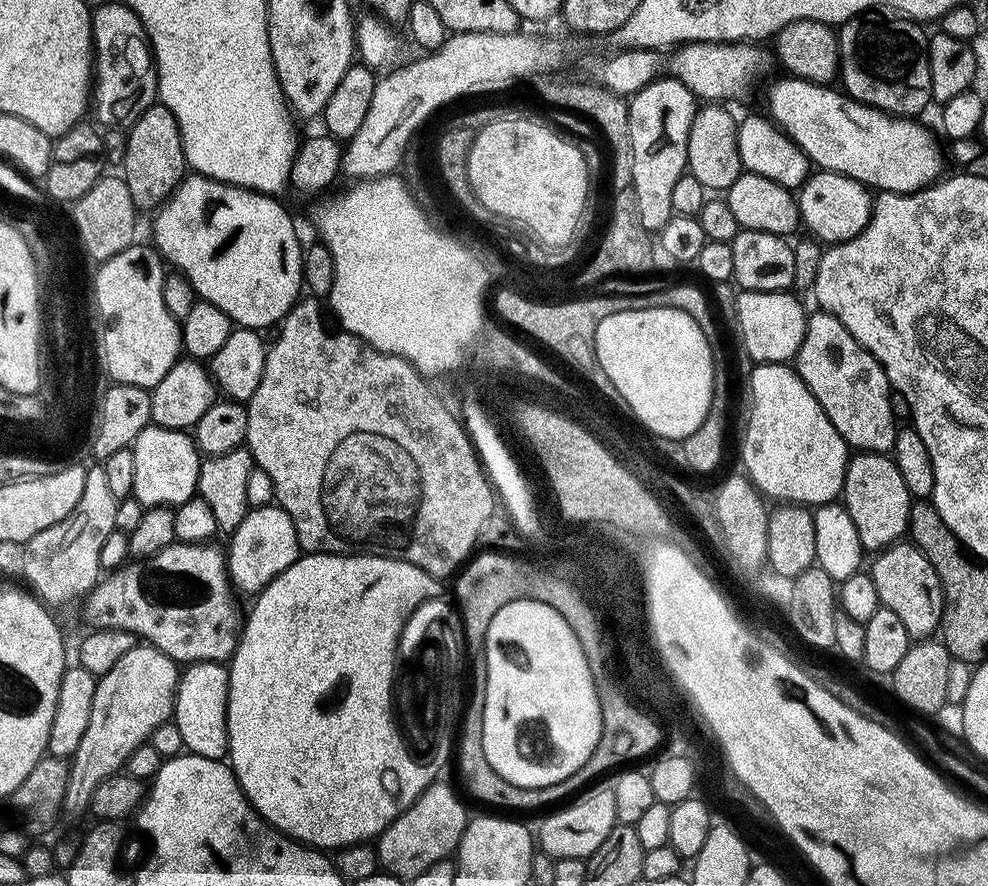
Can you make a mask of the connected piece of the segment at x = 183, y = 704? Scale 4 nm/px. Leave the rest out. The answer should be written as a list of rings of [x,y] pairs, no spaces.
[[[197,662],[179,673],[174,725],[191,755],[218,760],[228,755],[228,668],[220,662]]]

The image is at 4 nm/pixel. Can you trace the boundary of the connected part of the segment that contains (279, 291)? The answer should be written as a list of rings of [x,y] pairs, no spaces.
[[[199,174],[185,175],[180,181],[179,186],[173,190],[172,195],[160,205],[155,213],[156,221],[152,224],[152,240],[157,252],[169,265],[173,264],[176,268],[184,271],[184,276],[188,279],[188,284],[197,293],[199,299],[210,302],[214,306],[218,306],[218,310],[222,310],[232,319],[233,325],[242,328],[254,328],[257,330],[265,330],[271,326],[279,325],[280,321],[288,315],[289,310],[296,305],[297,300],[301,299],[302,292],[300,287],[304,284],[304,256],[300,253],[300,240],[296,237],[296,224],[292,221],[292,216],[279,204],[277,197],[272,194],[255,192],[249,188],[239,188],[237,184],[227,184],[221,180],[211,180],[209,176],[201,176]]]

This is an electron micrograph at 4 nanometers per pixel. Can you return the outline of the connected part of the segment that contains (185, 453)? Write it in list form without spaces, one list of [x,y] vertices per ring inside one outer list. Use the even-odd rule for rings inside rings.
[[[149,426],[130,445],[132,492],[144,508],[179,506],[197,495],[202,455],[187,431]]]

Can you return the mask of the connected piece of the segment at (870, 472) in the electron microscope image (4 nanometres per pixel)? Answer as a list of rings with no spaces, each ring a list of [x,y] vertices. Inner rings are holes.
[[[861,451],[848,462],[842,503],[850,518],[854,518],[854,526],[858,526],[858,538],[865,553],[879,554],[908,532],[914,497],[906,490],[906,482],[902,482],[902,474],[891,455]]]

